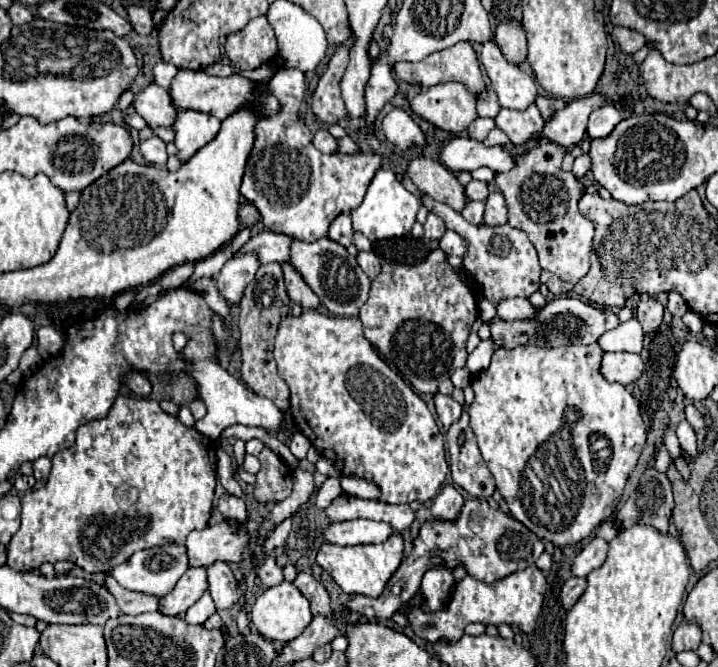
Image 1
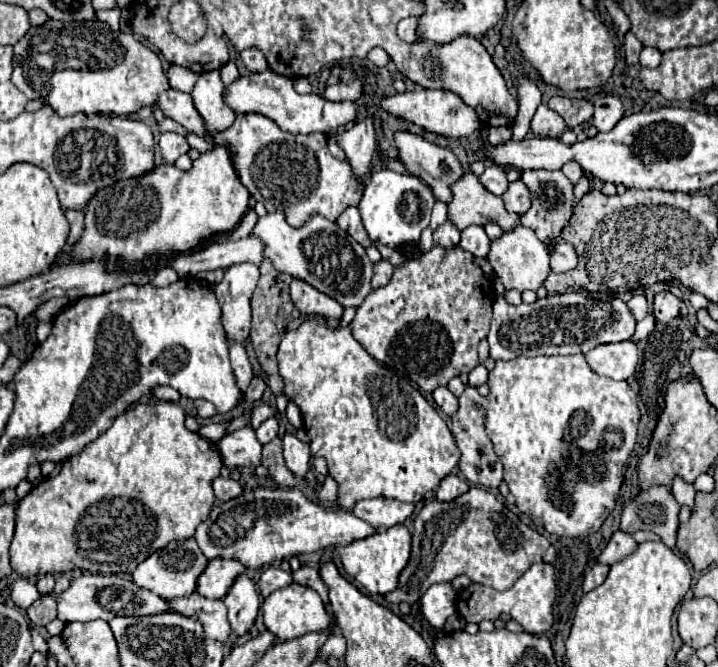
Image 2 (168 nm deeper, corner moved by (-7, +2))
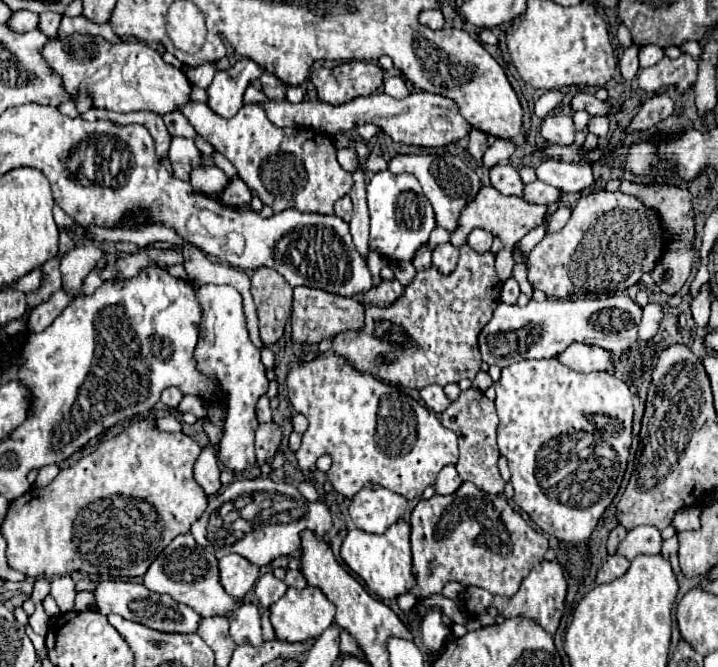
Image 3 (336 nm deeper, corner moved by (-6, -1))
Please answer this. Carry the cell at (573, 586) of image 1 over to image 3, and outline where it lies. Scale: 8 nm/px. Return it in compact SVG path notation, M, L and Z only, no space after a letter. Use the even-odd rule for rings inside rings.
M618 555L608 557L608 561L606 561L606 563L602 565L602 569L598 571L596 583L602 585L602 583L610 583L610 581L614 581L616 577L620 577L620 575L626 573L628 565L630 565L630 561L626 561L624 557L618 557Z

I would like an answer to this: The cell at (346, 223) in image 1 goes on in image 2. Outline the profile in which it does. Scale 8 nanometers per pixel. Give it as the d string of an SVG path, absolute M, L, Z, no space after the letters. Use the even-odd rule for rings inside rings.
M349 206L347 210L343 210L343 214L337 218L337 224L339 224L343 230L347 230L361 246L365 246L365 248L373 246L373 240L367 236L367 232L365 232L365 228L363 228L363 222L361 222L361 216L359 216L359 210L357 210L357 208Z

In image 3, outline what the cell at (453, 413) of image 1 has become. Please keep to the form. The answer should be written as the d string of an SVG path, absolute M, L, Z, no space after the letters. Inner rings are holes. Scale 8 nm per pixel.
M428 385L426 389L420 391L420 397L424 399L424 403L434 411L434 413L444 413L446 407L450 405L450 399L446 397L444 389L440 385Z

